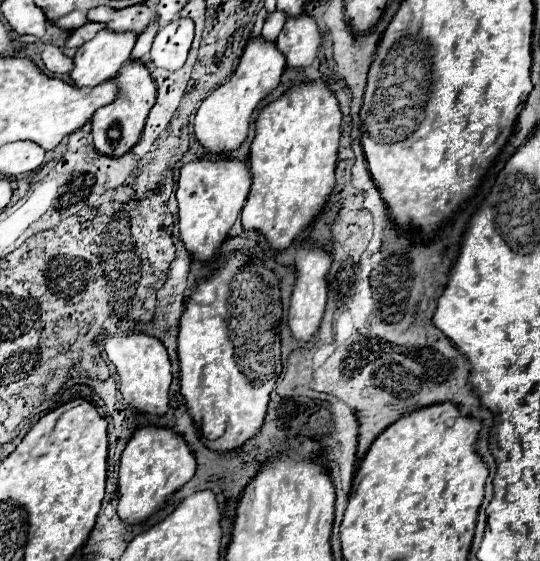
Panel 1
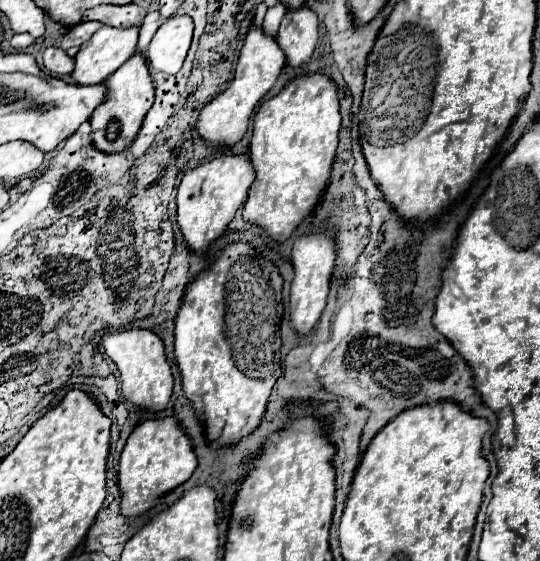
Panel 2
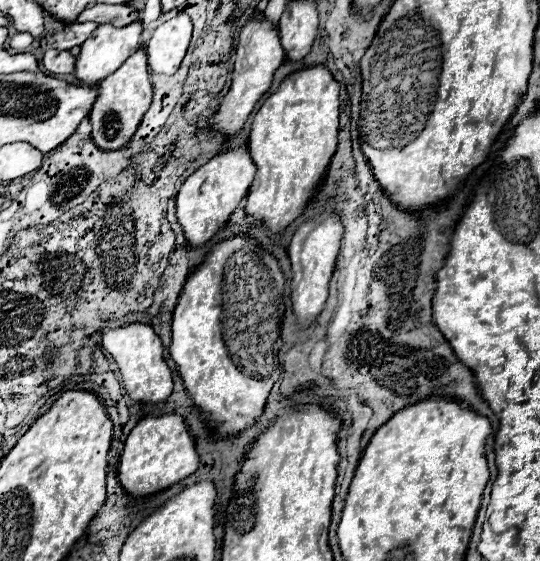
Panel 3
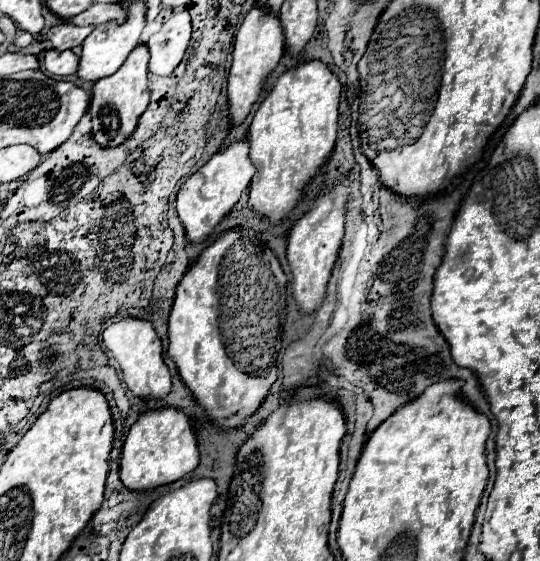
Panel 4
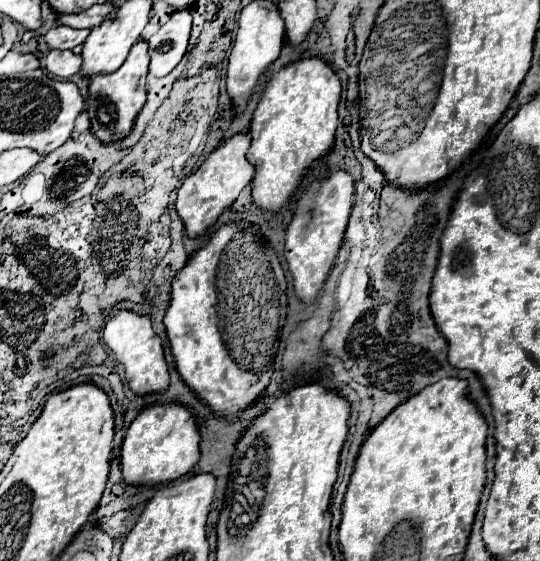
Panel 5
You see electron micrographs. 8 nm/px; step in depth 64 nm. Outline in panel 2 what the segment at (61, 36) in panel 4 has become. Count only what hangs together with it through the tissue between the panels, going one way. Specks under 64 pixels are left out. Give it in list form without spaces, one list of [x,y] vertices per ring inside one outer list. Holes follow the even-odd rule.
[[[82,22],[82,24],[72,26],[72,28],[62,36],[60,48],[62,48],[62,50],[68,50],[68,48],[72,48],[72,46],[84,44],[86,40],[90,40],[90,36],[92,36],[100,26],[102,26],[100,22]]]

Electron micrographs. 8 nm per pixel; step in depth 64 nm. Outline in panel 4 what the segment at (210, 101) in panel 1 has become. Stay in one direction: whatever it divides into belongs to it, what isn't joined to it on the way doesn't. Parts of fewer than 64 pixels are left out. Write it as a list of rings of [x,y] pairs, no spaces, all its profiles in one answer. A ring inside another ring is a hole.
[[[254,4],[250,12],[244,16],[240,30],[234,38],[234,50],[232,50],[232,66],[228,74],[228,118],[232,126],[238,126],[248,116],[252,104],[258,100],[258,94],[262,90],[264,78],[276,68],[278,60],[284,54],[282,44],[282,24],[276,14],[270,12],[270,6],[258,6]]]

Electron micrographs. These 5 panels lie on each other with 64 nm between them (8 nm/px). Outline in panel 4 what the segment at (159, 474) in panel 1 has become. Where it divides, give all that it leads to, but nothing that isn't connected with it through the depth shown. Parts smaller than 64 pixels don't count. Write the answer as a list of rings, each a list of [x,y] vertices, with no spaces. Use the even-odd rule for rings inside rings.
[[[176,408],[150,410],[132,424],[124,440],[120,456],[120,478],[130,490],[150,490],[190,474],[198,466],[198,458],[200,452],[190,418]]]

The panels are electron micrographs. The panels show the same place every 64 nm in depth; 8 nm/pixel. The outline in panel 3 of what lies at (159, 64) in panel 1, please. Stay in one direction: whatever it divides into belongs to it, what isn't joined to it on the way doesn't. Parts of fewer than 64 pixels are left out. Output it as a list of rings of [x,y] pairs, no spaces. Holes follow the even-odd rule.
[[[178,14],[156,28],[148,50],[148,64],[154,74],[174,74],[188,50],[192,38],[192,22],[188,14]]]

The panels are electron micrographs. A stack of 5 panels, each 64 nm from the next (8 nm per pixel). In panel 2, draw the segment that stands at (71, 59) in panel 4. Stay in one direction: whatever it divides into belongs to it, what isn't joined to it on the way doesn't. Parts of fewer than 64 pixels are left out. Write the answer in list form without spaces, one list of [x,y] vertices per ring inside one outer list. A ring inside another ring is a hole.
[[[46,48],[44,50],[44,66],[56,74],[70,74],[74,70],[74,58],[70,58],[60,48]]]

